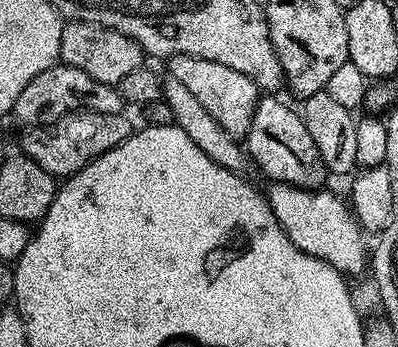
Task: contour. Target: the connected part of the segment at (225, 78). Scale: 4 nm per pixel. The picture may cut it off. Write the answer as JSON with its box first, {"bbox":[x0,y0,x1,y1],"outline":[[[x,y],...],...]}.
{"bbox":[168,53,260,139],"outline":[[[176,53],[169,58],[168,65],[169,76],[180,79],[180,83],[184,83],[184,87],[188,87],[192,95],[196,95],[196,100],[207,109],[212,119],[216,119],[216,123],[220,123],[220,127],[224,127],[224,131],[228,131],[228,135],[235,139],[245,138],[260,98],[257,83],[248,79],[248,75],[240,75],[240,71],[232,71],[232,67],[224,67],[224,63],[183,53]]]}

